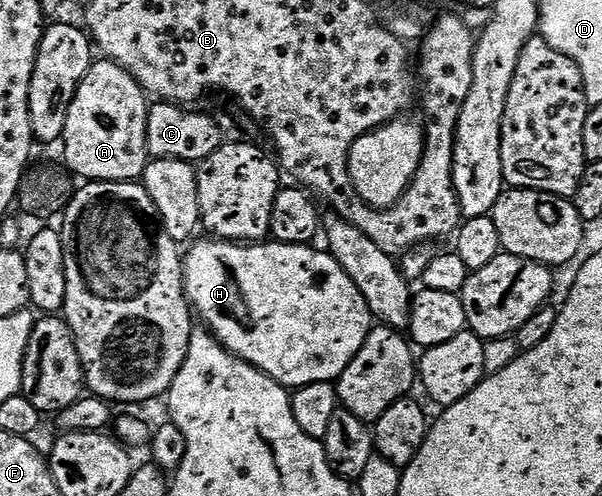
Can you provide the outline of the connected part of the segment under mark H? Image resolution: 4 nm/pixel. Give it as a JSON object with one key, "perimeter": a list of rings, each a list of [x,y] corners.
{"perimeter":[[[217,237],[205,238],[199,238],[189,248],[191,251],[187,250],[185,252],[182,264],[182,284],[186,287],[186,300],[190,302],[193,314],[199,320],[202,318],[206,322],[203,323],[205,330],[209,331],[217,339],[218,344],[226,351],[230,351],[235,358],[251,363],[256,369],[260,369],[265,375],[272,377],[277,383],[282,384],[287,389],[297,389],[313,383],[334,383],[339,379],[344,373],[346,366],[356,357],[356,353],[360,353],[360,349],[372,329],[372,316],[368,305],[364,301],[364,297],[360,297],[360,289],[356,289],[356,284],[353,283],[352,277],[348,277],[348,273],[344,273],[344,269],[340,269],[340,261],[336,261],[336,257],[332,257],[329,251],[325,249],[317,251],[317,246],[305,243],[259,241],[247,245]]]}

